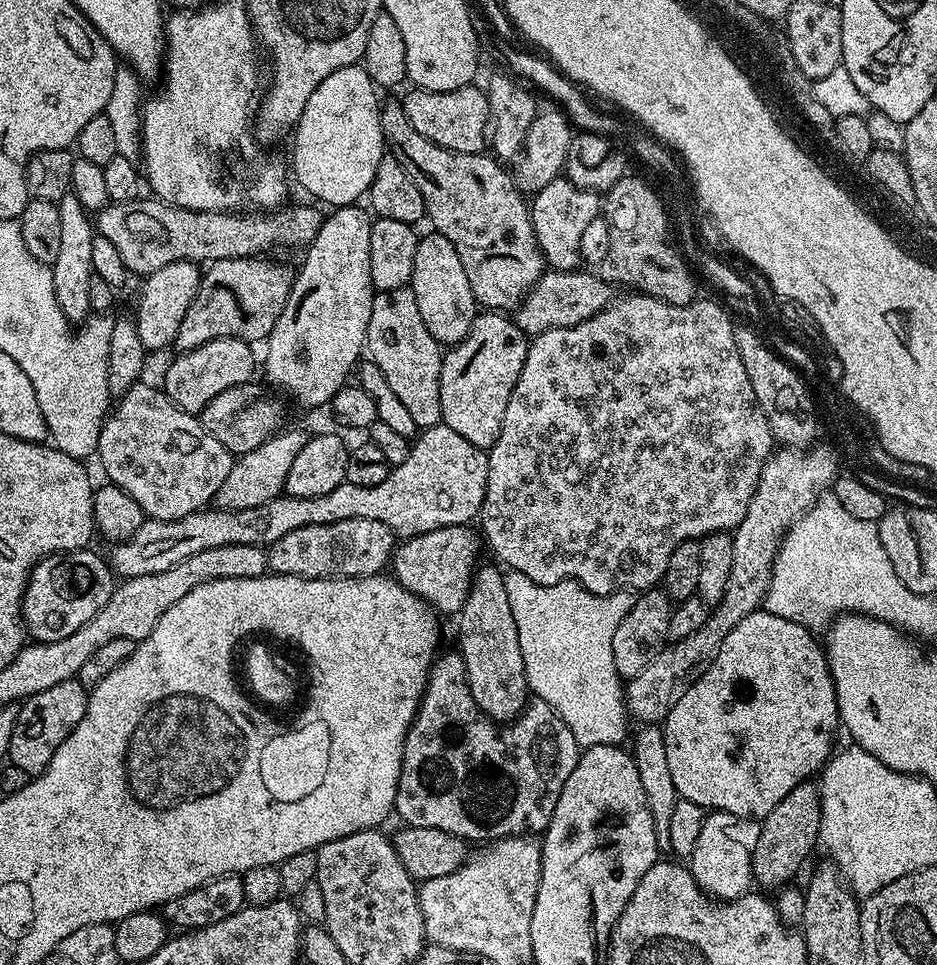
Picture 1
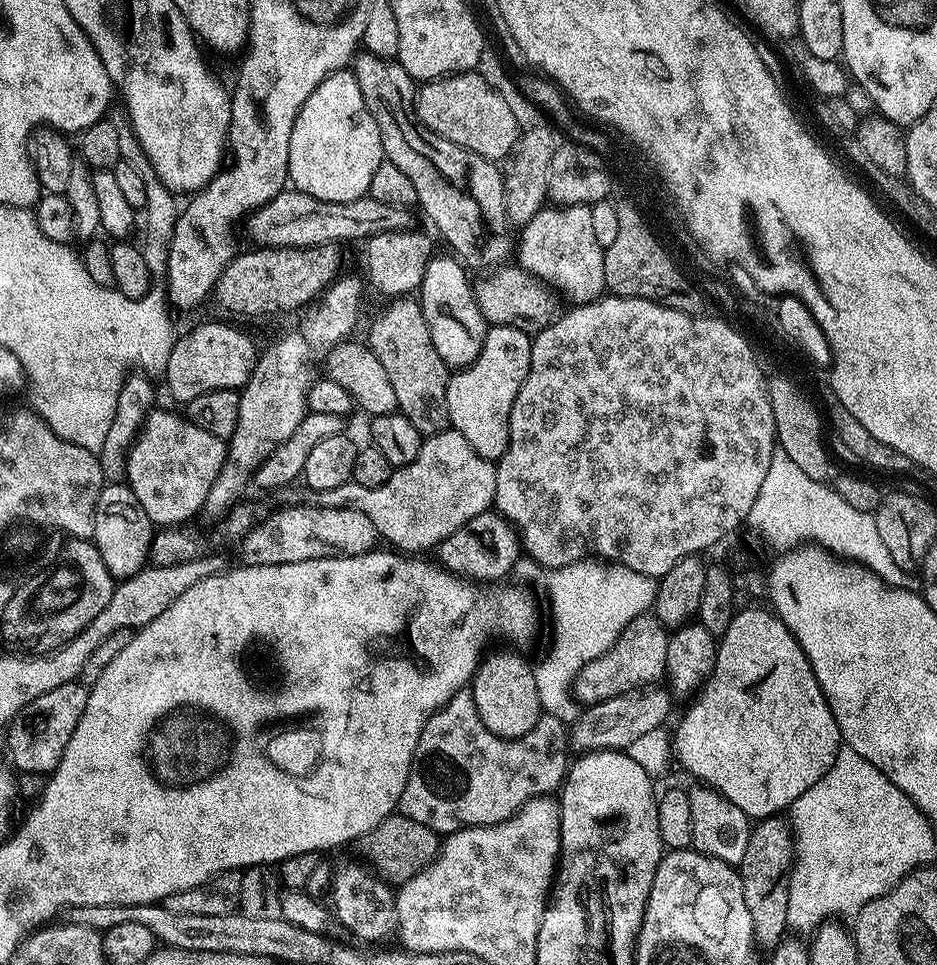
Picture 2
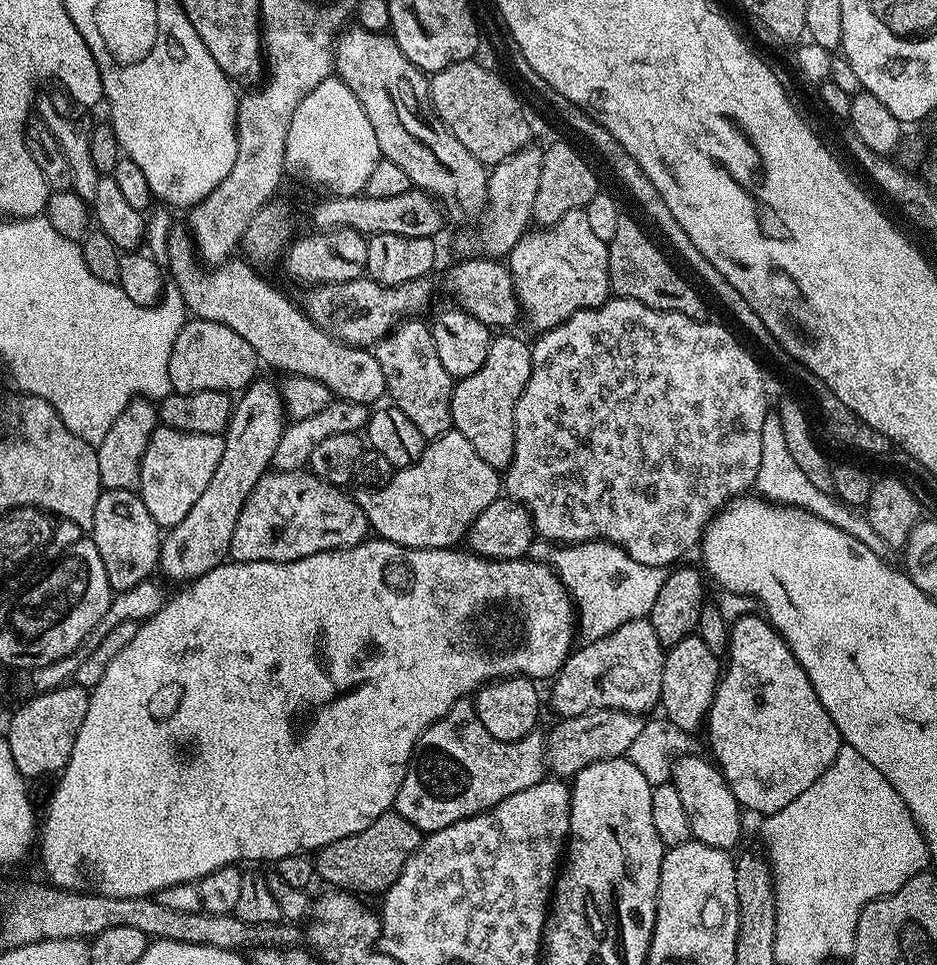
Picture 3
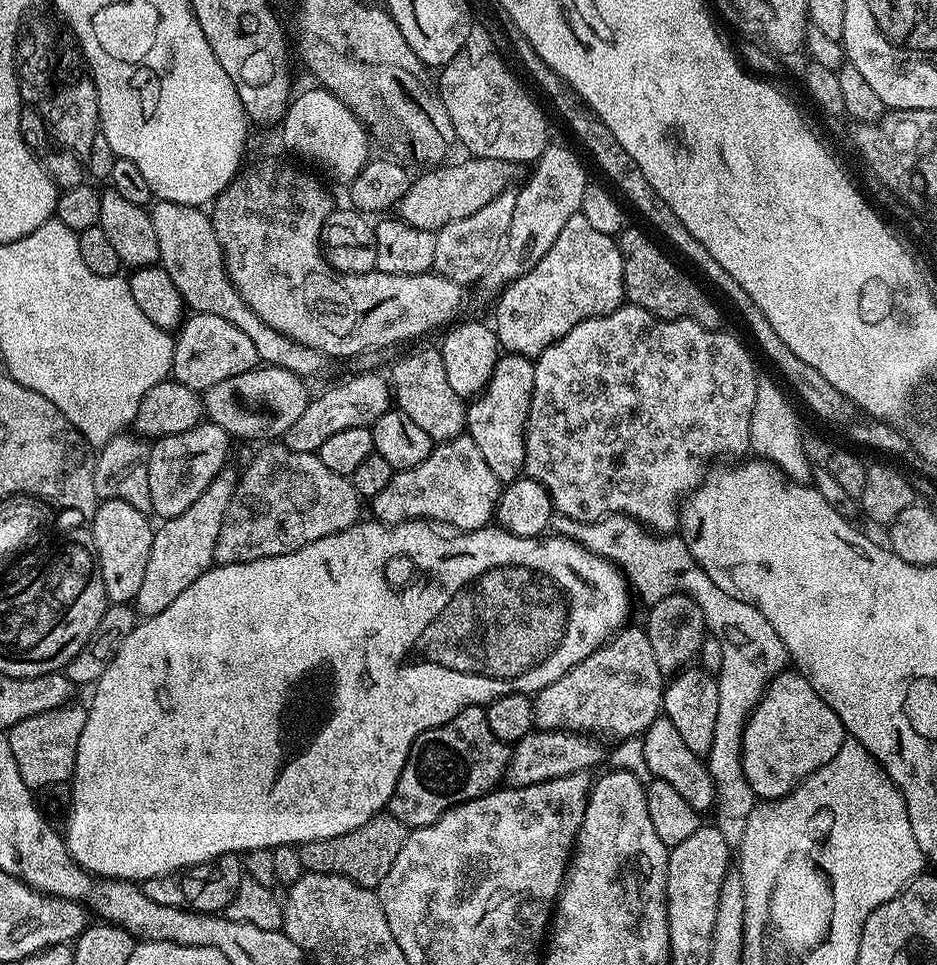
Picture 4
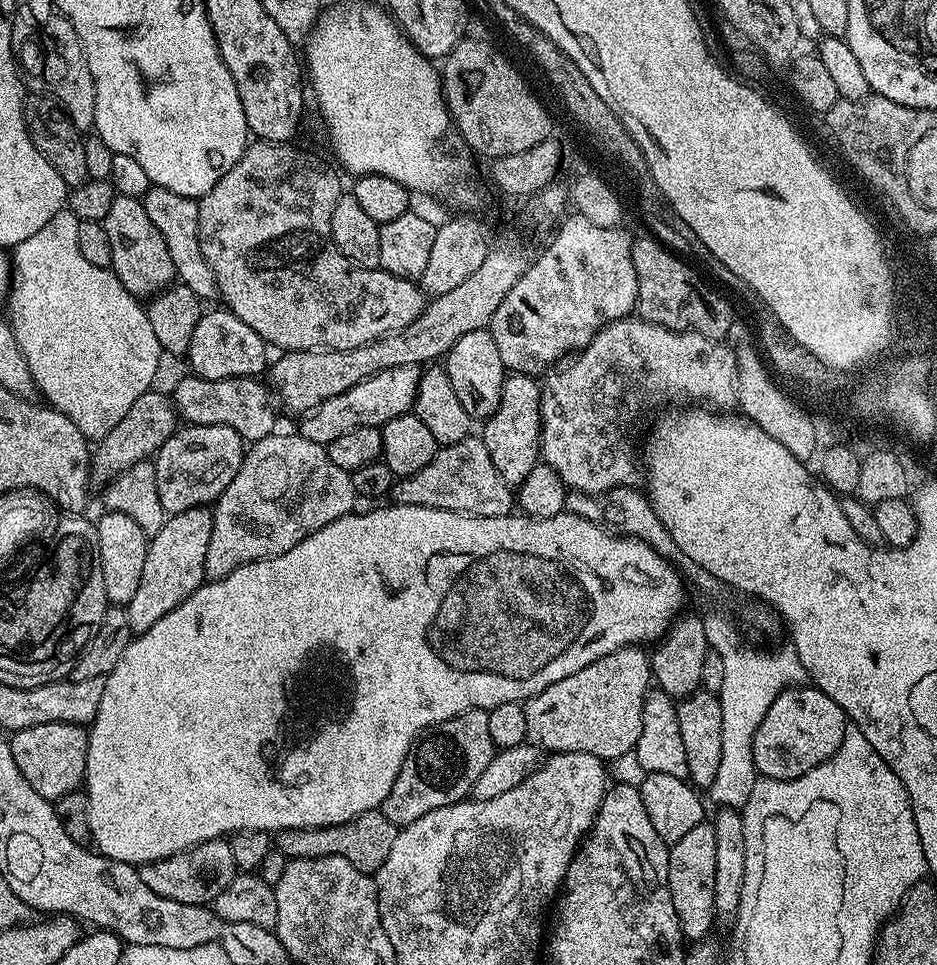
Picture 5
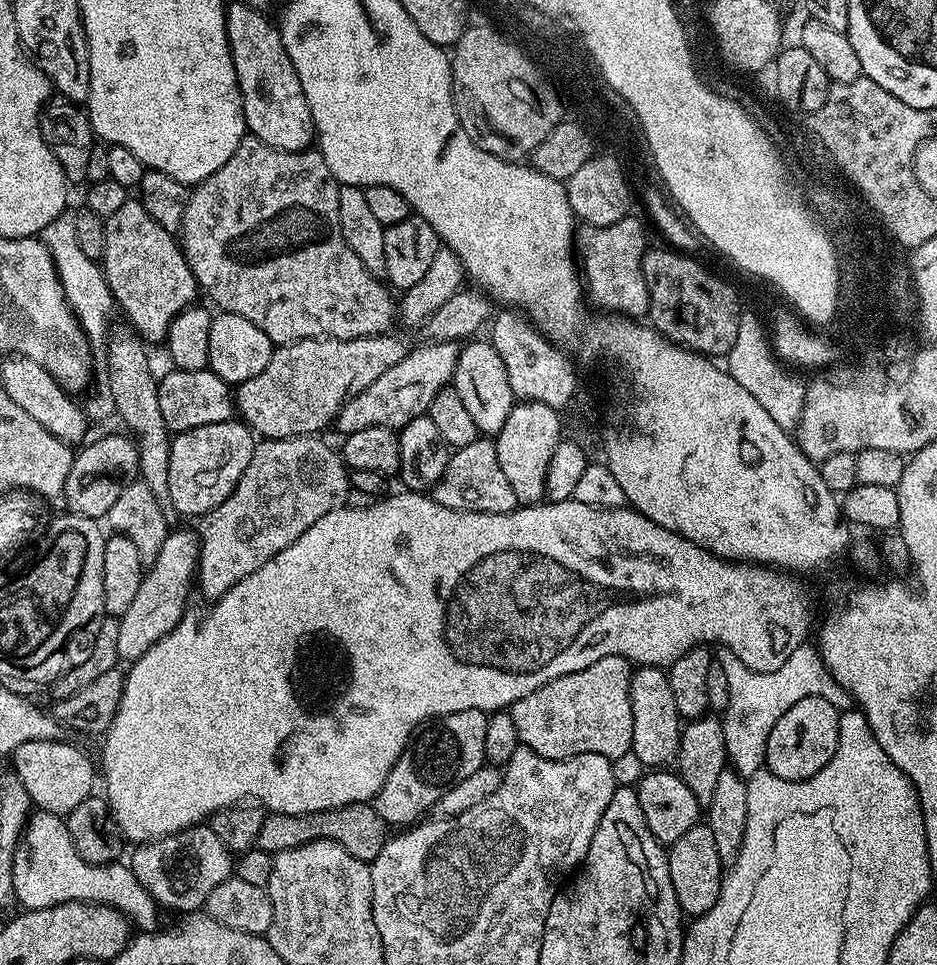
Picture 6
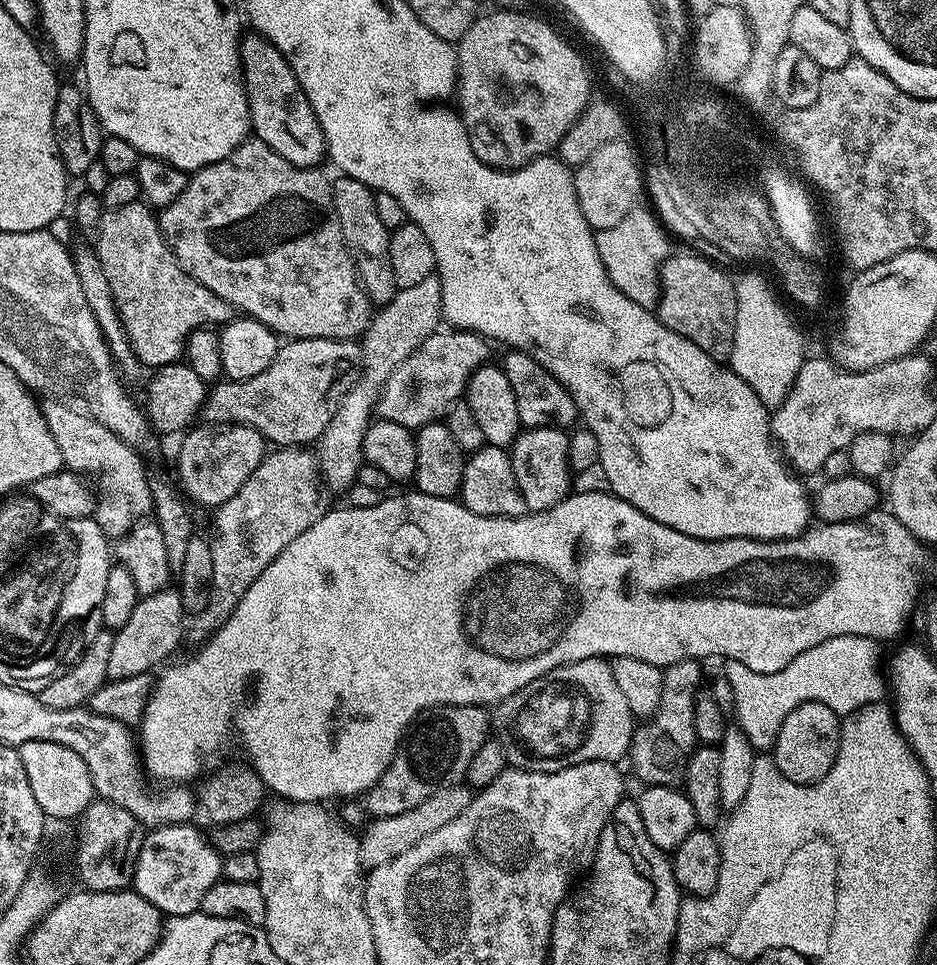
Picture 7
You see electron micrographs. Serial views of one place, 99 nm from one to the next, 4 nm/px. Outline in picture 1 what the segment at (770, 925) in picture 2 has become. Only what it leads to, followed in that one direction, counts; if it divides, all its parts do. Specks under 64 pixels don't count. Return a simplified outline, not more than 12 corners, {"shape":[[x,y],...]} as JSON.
{"shape":[[794,786],[759,825],[752,878],[779,890],[820,839],[820,790]]}

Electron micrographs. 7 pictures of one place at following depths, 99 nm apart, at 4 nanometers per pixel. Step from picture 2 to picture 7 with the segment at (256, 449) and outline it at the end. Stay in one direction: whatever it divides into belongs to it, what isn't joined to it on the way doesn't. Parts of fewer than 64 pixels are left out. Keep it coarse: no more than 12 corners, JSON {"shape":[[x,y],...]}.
{"shape":[[177,589],[140,596],[108,675],[151,673],[186,636]]}

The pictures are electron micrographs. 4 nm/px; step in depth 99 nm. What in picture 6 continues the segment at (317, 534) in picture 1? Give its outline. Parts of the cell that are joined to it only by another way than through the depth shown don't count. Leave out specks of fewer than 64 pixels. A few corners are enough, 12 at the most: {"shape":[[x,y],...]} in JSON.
{"shape":[[319,435],[261,439],[202,517],[198,592],[221,600],[322,514],[350,472]]}

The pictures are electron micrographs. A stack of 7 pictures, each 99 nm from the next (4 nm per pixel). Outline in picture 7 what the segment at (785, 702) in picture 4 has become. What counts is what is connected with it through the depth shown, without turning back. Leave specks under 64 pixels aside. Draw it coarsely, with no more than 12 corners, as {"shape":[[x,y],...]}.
{"shape":[[806,702],[776,735],[778,770],[816,784],[834,766],[841,717]]}

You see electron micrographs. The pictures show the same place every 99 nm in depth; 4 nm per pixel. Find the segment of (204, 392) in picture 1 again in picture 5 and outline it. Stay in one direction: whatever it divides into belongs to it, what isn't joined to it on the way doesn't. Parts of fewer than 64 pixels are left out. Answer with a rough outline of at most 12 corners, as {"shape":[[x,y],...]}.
{"shape":[[227,308],[205,311],[186,353],[191,375],[253,378],[269,345]]}

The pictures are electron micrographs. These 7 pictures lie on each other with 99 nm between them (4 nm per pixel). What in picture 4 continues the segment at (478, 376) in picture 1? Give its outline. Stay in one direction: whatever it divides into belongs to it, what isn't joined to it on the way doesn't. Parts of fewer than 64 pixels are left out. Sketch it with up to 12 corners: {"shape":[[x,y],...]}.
{"shape":[[501,355],[467,405],[494,478],[521,479],[536,365]]}

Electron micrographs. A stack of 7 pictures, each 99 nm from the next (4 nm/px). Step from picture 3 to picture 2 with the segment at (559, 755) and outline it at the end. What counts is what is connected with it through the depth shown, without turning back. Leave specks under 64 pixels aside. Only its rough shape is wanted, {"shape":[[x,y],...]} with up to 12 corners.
{"shape":[[667,687],[591,705],[571,729],[581,753],[626,750],[672,712]]}

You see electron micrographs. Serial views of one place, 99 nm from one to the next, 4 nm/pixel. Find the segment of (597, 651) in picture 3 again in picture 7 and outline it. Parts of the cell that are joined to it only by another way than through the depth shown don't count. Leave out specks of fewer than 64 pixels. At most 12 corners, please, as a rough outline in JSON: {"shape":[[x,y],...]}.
{"shape":[[611,663],[558,666],[491,709],[511,767],[617,762],[634,717]]}

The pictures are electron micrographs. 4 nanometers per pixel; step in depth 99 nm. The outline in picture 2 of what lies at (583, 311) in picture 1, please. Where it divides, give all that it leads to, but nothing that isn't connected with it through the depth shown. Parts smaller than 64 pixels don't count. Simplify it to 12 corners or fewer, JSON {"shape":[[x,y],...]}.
{"shape":[[519,266],[477,283],[489,325],[535,334],[561,311],[557,293]]}

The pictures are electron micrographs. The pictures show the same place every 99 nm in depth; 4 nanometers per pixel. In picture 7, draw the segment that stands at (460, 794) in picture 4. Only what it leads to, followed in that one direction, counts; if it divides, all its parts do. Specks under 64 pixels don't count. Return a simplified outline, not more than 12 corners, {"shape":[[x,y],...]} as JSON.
{"shape":[[478,704],[419,712],[368,789],[402,814],[461,783],[489,732]]}

